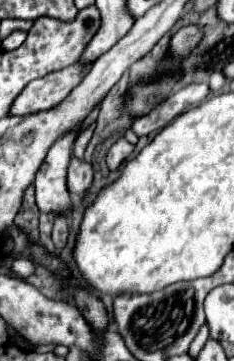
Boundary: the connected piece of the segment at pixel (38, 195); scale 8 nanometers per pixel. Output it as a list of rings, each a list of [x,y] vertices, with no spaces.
[[[75,131],[61,137],[47,153],[41,169],[35,177],[35,199],[41,213],[63,213],[71,209],[71,197],[65,185],[67,165],[71,157],[71,147],[75,141]]]

